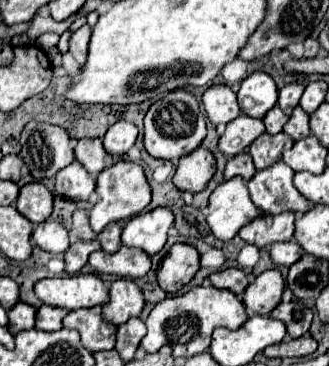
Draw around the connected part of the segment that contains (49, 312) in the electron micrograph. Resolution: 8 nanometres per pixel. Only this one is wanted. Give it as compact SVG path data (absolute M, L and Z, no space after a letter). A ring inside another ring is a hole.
M42 305L36 313L36 329L40 331L58 331L62 329L62 319L68 315L66 309Z

